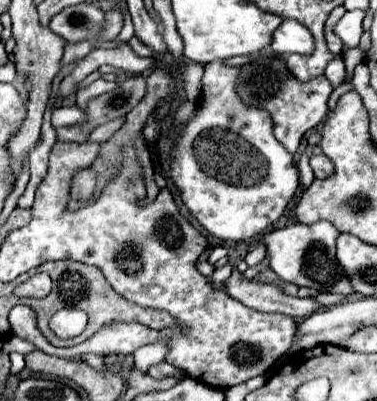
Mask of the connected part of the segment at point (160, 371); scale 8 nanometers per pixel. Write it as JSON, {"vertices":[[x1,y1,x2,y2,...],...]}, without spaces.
{"vertices":[[160,363,160,365,154,365,150,371,148,371,152,377,168,377,168,376,179,376,181,378,185,377,185,374,180,369,176,368,169,363]]}

